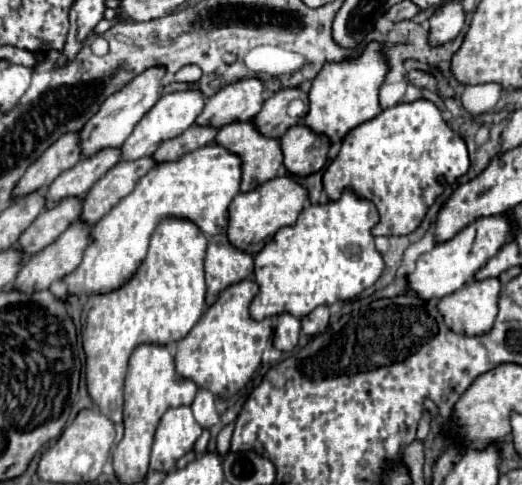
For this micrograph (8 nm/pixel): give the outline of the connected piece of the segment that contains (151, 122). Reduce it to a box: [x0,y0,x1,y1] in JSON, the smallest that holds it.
[123,90,207,160]

